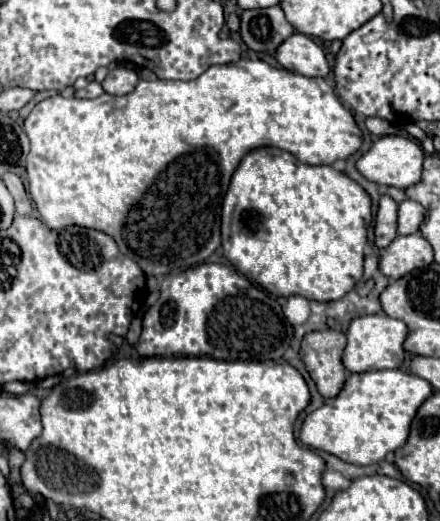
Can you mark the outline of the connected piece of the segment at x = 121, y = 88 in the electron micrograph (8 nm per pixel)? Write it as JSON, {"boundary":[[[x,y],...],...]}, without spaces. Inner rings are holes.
{"boundary":[[[113,68],[109,70],[107,78],[101,82],[103,90],[107,94],[129,94],[129,90],[133,90],[133,86],[137,84],[137,74],[135,70],[129,68]]]}

